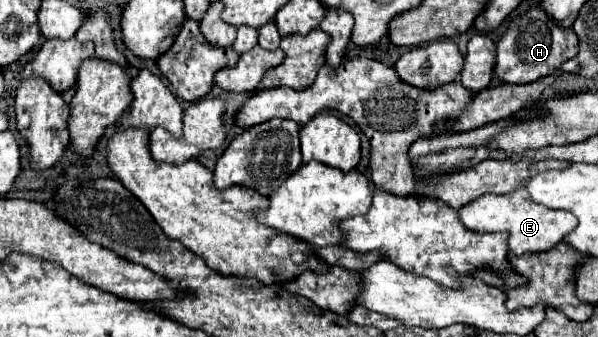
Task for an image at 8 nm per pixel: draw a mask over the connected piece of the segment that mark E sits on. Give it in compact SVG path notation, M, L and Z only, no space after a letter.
M517 188L509 194L483 194L481 198L465 204L461 210L461 222L475 232L509 232L509 250L517 256L525 254L525 252L545 252L551 250L553 246L557 246L559 242L563 242L565 234L569 234L575 226L577 226L577 218L567 212L567 210L549 210L547 206L541 206L537 202L533 202L529 198L529 192L525 188Z

